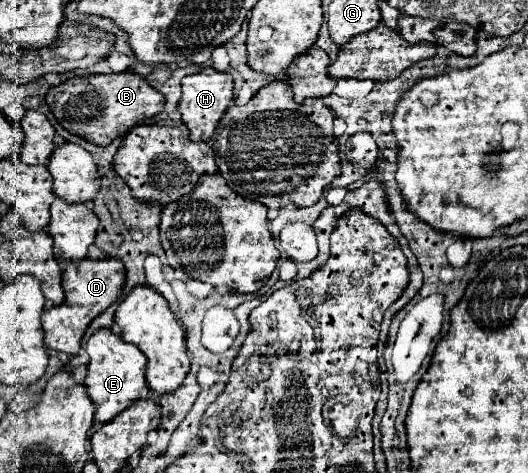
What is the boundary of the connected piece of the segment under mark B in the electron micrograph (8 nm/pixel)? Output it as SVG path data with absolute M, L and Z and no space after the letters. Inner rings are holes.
M132 72L96 74L80 78L76 76L60 86L50 88L46 94L46 102L62 128L98 146L108 146L114 138L124 136L142 120L152 118L164 108L164 96L154 90L146 82L146 78L140 78Z

